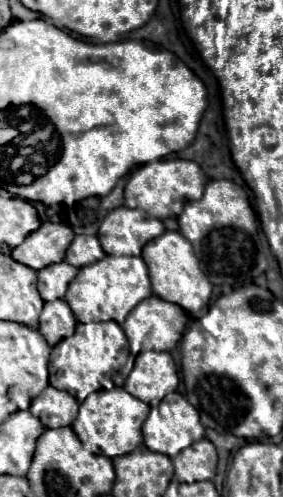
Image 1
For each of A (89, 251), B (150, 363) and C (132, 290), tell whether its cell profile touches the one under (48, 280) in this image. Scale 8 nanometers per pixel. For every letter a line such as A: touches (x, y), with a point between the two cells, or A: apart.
A: touches (71, 264)
B: apart
C: touches (70, 283)

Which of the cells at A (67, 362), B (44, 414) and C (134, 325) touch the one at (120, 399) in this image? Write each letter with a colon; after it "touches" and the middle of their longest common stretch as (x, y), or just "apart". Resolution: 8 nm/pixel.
A: touches (100, 390)
B: touches (77, 414)
C: apart

